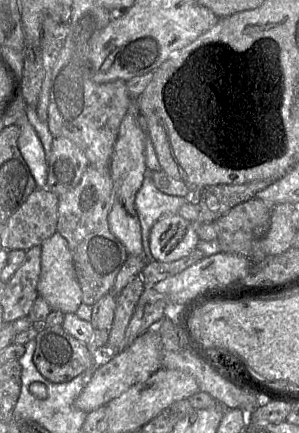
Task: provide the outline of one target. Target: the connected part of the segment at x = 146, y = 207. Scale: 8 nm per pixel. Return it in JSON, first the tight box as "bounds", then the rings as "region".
{"bounds":[135,169,190,261],"region":[[[148,169],[141,188],[135,197],[135,209],[141,224],[141,242],[145,261],[154,261],[149,248],[150,230],[154,223],[166,215],[177,214],[180,207],[190,198],[167,195],[155,186]]]}

